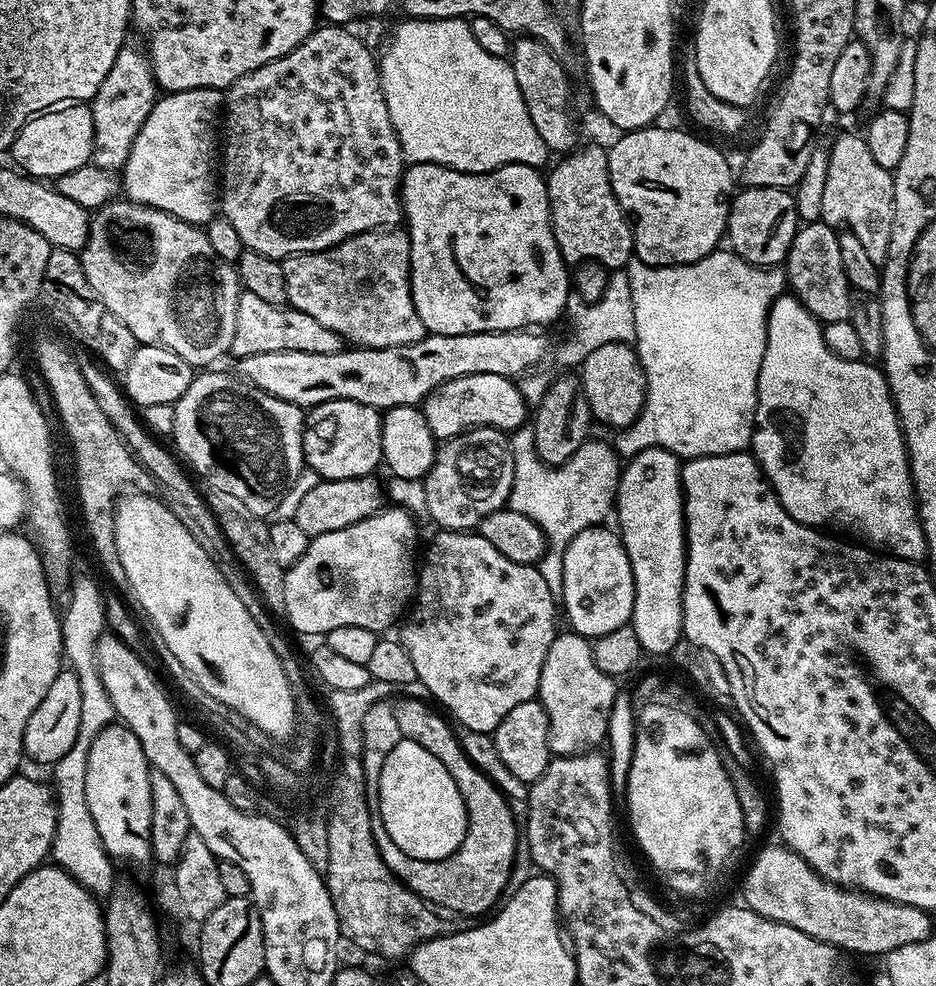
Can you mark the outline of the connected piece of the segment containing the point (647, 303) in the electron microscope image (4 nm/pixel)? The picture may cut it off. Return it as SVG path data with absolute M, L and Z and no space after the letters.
M731 250L711 252L693 264L677 264L674 268L651 268L638 259L631 259L626 265L630 282L630 293L633 294L634 319L637 326L635 350L644 367L644 377L648 383L648 393L644 395L644 411L629 428L615 433L614 451L620 458L631 458L647 448L665 448L684 460L693 460L699 456L721 456L731 452L745 451L751 445L752 431L756 429L756 391L758 390L758 370L760 359L766 350L768 333L768 311L772 303L782 295L786 288L786 272L783 267L758 268L747 264L742 257Z

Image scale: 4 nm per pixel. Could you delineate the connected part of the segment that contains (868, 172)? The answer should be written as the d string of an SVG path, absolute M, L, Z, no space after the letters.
M844 132L837 138L833 146L830 146L830 154L832 157L833 178L830 187L824 189L822 197L822 206L825 210L832 208L832 200L834 191L836 200L841 207L843 218L848 222L847 227L852 235L858 238L858 242L862 242L862 246L866 250L866 255L870 257L870 262L874 262L877 266L883 265L888 259L888 247L890 246L890 234L892 233L892 223L894 222L894 176L889 169L878 166L878 162L874 162L874 157L870 154L870 146L864 141L863 135L855 136L852 132Z

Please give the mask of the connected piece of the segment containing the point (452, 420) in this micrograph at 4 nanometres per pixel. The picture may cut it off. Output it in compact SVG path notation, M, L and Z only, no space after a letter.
M470 374L454 378L435 388L424 399L422 411L430 430L440 442L453 440L472 428L496 428L505 434L512 434L525 427L530 416L530 408L524 402L519 383L502 374Z

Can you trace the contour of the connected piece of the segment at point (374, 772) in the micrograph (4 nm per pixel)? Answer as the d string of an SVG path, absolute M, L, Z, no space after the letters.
M382 699L370 706L364 719L365 784L372 786L377 783L384 759L396 745L395 732L400 730L399 735L403 739L418 742L418 746L430 750L430 754L434 754L434 758L438 758L438 762L442 762L442 766L450 770L450 778L454 778L458 794L462 794L466 802L468 829L462 846L458 846L454 854L444 860L419 860L398 850L390 837L384 835L384 823L376 818L373 819L372 829L376 835L378 854L396 879L401 880L411 892L418 894L423 900L435 904L445 913L457 912L460 916L483 917L484 907L495 909L498 901L505 895L504 887L507 886L508 879L512 876L512 867L516 864L516 820L512 817L513 805L497 788L496 783L465 754L453 725L435 707L427 708L420 700L400 700L392 712L388 703L387 699Z

